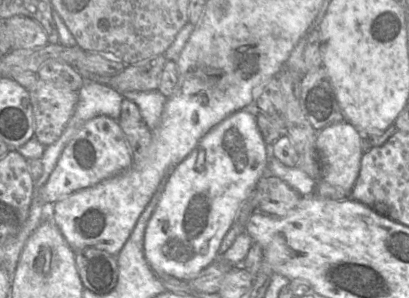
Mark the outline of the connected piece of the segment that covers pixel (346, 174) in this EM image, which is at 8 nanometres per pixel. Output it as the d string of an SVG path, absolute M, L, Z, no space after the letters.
M342 121L317 133L316 149L321 165L319 181L352 191L363 155L357 129L348 121Z

